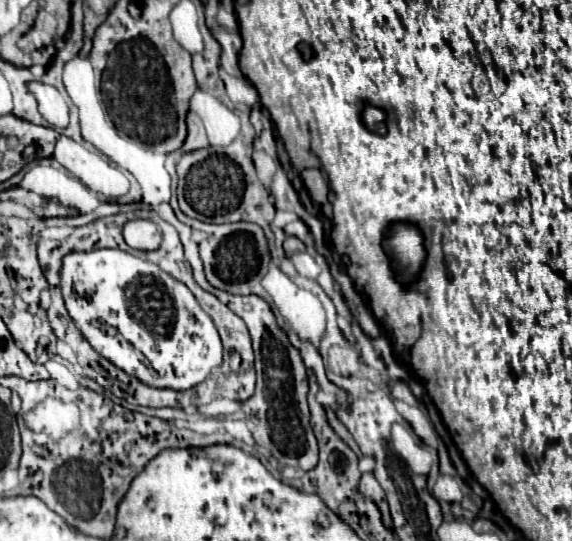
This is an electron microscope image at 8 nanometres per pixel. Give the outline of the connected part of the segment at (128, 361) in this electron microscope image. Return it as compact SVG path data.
M119 249L69 253L63 259L61 289L71 319L91 347L115 367L149 387L187 391L203 383L211 371L223 363L223 343L211 317L201 309L201 303L197 303L193 293L181 281L161 271L155 263Z

